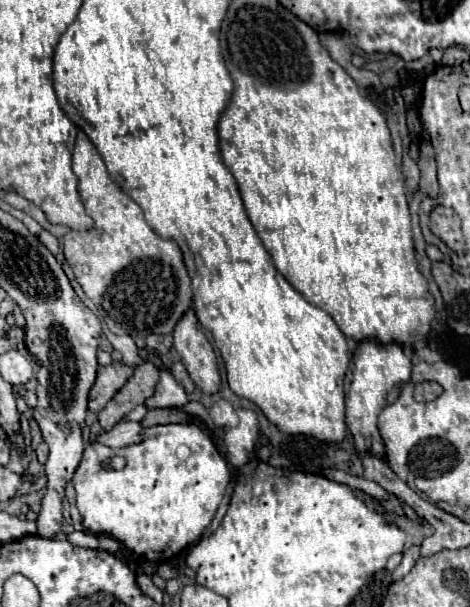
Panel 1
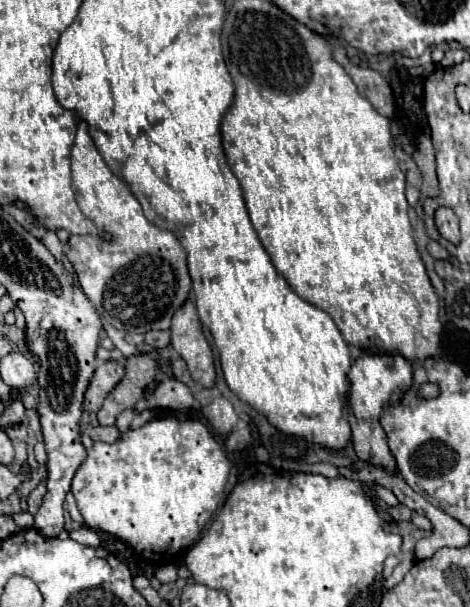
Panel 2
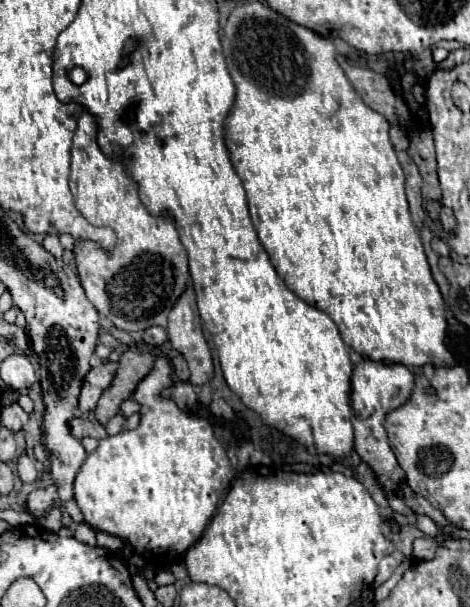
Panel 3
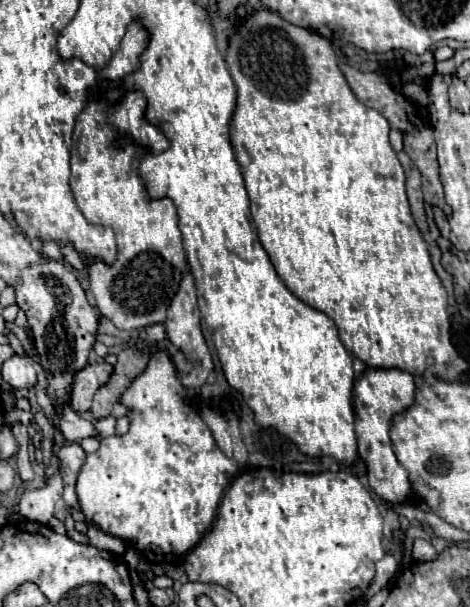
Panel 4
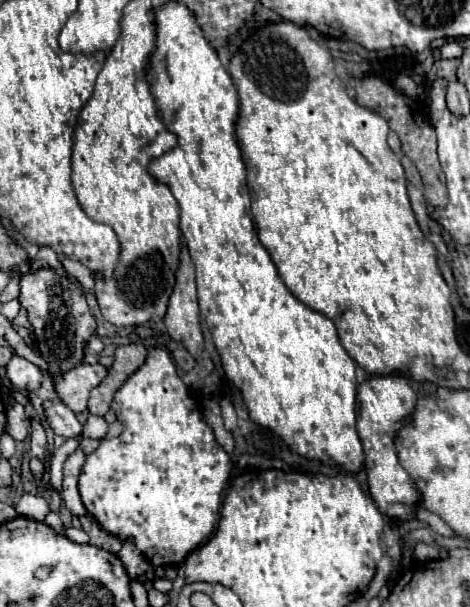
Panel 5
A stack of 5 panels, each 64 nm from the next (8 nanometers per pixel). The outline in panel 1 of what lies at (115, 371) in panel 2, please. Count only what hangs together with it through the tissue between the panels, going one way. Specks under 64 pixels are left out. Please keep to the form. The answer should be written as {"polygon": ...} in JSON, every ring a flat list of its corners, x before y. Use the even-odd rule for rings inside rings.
{"polygon":[[112,362,110,366,100,366,98,368,98,378,90,390,90,400,88,408,92,412,100,412,112,396,128,382,128,376,132,376,132,368,122,364,122,362]]}

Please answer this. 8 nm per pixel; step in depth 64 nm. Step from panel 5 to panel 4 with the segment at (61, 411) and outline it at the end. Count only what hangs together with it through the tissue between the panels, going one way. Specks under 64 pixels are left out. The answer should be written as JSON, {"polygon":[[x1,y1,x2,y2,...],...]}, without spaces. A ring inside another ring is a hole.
{"polygon":[[64,408,64,416,62,420,58,422,58,428,62,432,62,436,66,440,72,440,72,442,80,442,82,438,88,438,88,436,98,436,96,428,92,422,80,418,72,408]]}

